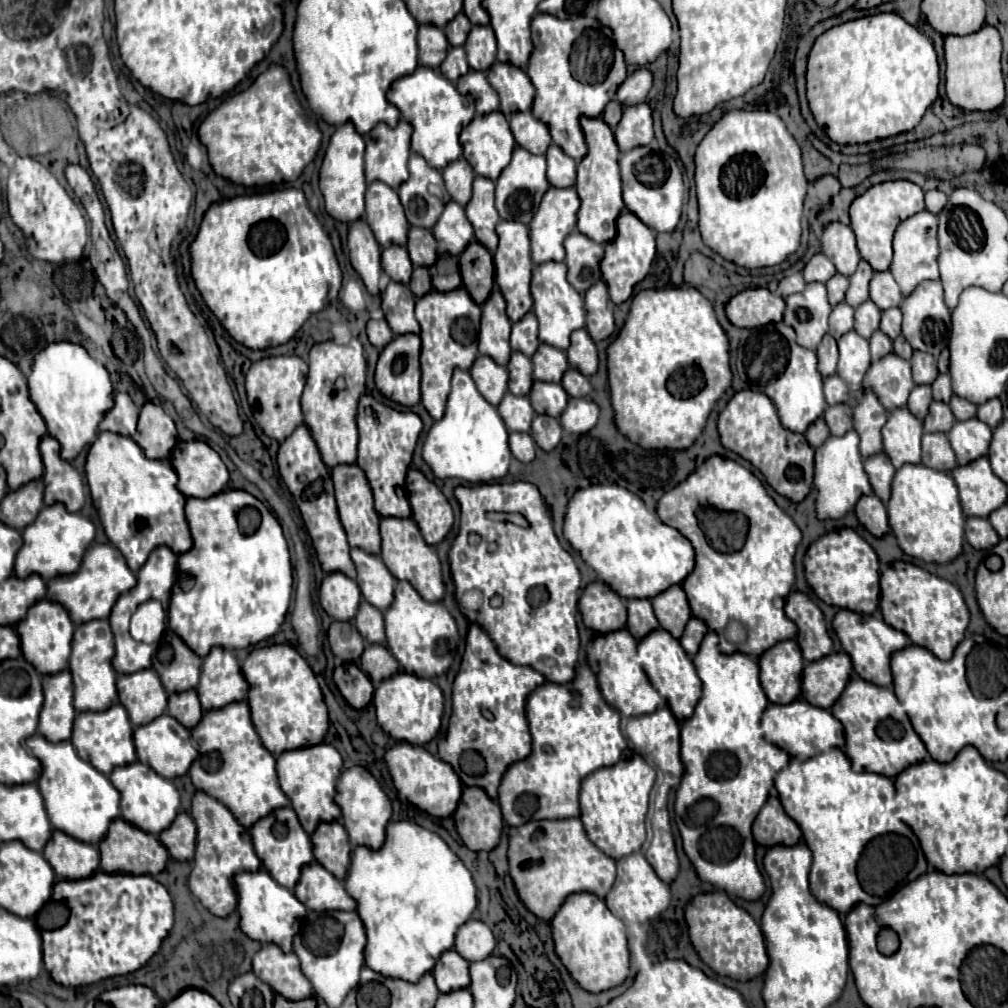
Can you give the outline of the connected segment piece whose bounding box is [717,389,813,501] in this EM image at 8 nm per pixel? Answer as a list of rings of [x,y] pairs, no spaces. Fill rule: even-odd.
[[[743,389],[735,393],[719,415],[721,445],[757,467],[767,483],[791,501],[803,501],[813,487],[813,449],[805,435],[785,429],[773,401],[761,391]]]

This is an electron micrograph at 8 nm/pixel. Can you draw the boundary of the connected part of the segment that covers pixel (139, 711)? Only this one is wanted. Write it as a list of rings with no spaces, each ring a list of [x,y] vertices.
[[[155,669],[137,671],[135,675],[119,675],[119,701],[129,713],[133,727],[149,723],[167,711],[167,693],[163,691]]]

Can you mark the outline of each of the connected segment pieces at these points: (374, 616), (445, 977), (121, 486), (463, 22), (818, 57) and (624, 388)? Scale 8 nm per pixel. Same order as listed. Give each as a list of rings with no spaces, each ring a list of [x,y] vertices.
[[[361,601],[359,611],[355,615],[355,625],[367,643],[385,643],[383,613],[371,607],[371,603]]]
[[[455,949],[445,951],[433,967],[433,977],[435,977],[437,987],[439,987],[441,993],[467,989],[469,983],[471,983],[469,963]]]
[[[105,431],[105,433],[99,433],[97,441],[89,449],[85,473],[87,473],[87,483],[89,483],[89,491],[93,497],[93,505],[99,511],[105,533],[111,539],[111,543],[119,547],[119,551],[123,551],[131,571],[137,573],[139,567],[143,567],[143,563],[147,561],[147,555],[159,545],[171,547],[171,551],[175,551],[177,555],[191,549],[193,541],[191,541],[189,525],[183,513],[187,497],[177,489],[175,471],[171,471],[171,463],[167,459],[163,461],[149,459],[145,457],[143,449],[133,439]]]
[[[459,13],[459,15],[457,15],[451,23],[447,23],[447,27],[445,27],[445,35],[447,35],[449,45],[453,45],[453,47],[465,45],[469,31],[471,31],[469,19],[467,19],[463,13]]]
[[[897,13],[831,27],[817,37],[807,65],[807,99],[817,125],[839,145],[859,145],[915,129],[937,99],[939,63],[929,37]]]
[[[667,287],[667,289],[649,289],[649,291],[637,293],[633,303],[631,303],[631,311],[627,315],[627,321],[625,321],[619,337],[611,343],[607,353],[609,353],[609,359],[607,359],[609,361],[609,387],[611,387],[611,405],[615,411],[615,423],[617,423],[619,431],[629,441],[633,441],[645,449],[689,449],[695,443],[695,439],[701,435],[713,405],[725,393],[725,389],[731,385],[731,377],[733,377],[731,365],[729,365],[729,339],[715,317],[711,301],[707,297],[703,297],[693,287],[685,287],[685,289],[683,287]]]

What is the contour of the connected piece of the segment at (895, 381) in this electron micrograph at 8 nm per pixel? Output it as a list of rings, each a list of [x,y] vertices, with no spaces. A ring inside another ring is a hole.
[[[895,353],[875,361],[865,375],[865,387],[871,387],[877,393],[887,411],[905,407],[909,393],[915,387],[911,363]]]

